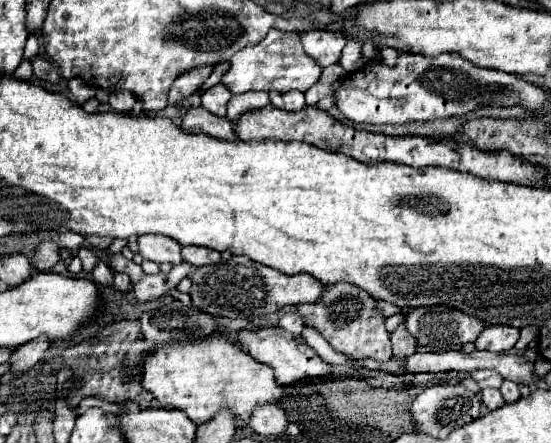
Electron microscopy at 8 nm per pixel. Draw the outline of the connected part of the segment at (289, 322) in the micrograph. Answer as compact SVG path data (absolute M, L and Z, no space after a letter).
M293 312L293 314L285 314L285 316L281 316L281 320L279 320L279 326L281 326L283 330L287 330L289 334L293 334L293 336L299 336L305 324L303 324L301 316L299 316L297 312Z

